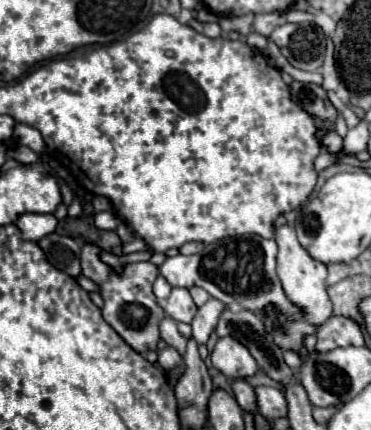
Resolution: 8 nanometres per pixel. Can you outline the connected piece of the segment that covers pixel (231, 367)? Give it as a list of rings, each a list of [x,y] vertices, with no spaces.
[[[220,338],[210,354],[212,364],[228,378],[250,378],[258,372],[252,354],[234,338]]]

